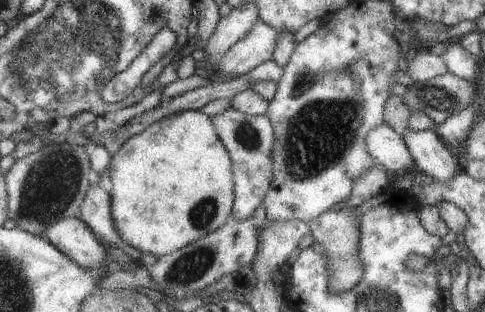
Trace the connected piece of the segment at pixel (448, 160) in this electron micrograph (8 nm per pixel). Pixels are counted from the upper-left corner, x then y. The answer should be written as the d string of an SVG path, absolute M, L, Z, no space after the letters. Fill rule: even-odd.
M404 127L401 138L408 146L417 171L428 175L432 181L446 185L450 183L456 175L463 169L458 156L451 150L451 147L445 144L437 135L435 130L412 131L410 127Z

